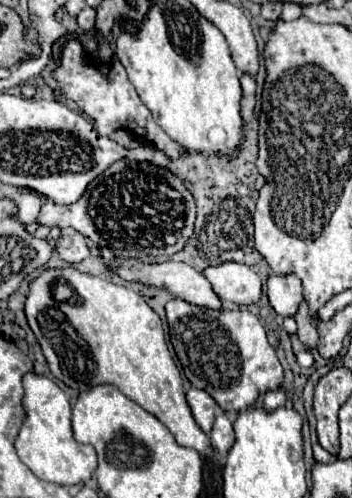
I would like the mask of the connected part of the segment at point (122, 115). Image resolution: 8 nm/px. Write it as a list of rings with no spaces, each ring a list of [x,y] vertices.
[[[71,37],[63,43],[61,63],[55,67],[55,71],[51,75],[57,81],[57,87],[53,89],[55,101],[59,101],[59,103],[73,101],[77,105],[77,109],[93,121],[99,135],[111,135],[117,129],[125,129],[131,135],[135,135],[141,143],[153,145],[173,159],[187,153],[177,141],[167,137],[167,133],[153,121],[151,111],[141,103],[137,91],[129,83],[125,67],[119,61],[115,61],[107,67],[107,75],[103,75],[99,71],[99,67],[85,61],[85,49],[83,49],[79,37]]]

